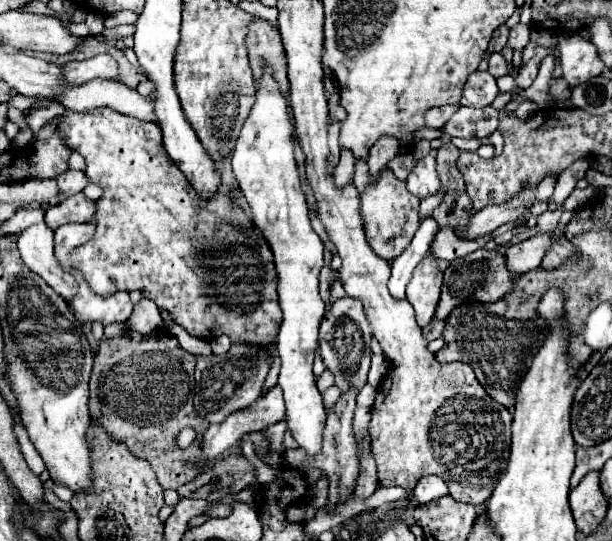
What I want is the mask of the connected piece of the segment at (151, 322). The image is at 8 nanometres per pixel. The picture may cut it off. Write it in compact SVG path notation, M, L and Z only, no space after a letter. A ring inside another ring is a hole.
M142 299L134 307L130 319L126 321L126 327L132 329L132 331L138 331L142 335L150 335L150 331L162 327L162 323L164 321L162 321L162 315L160 315L158 305L152 299Z

